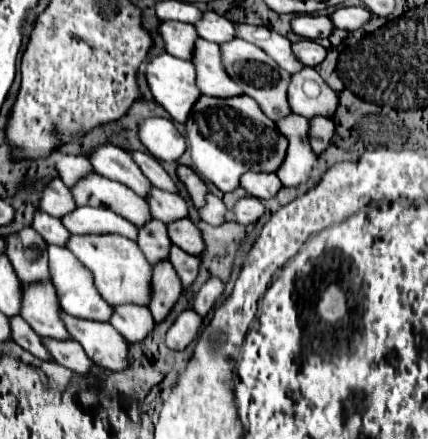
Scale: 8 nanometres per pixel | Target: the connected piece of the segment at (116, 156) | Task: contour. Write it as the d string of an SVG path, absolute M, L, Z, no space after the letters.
M103 143L97 145L89 155L89 163L93 165L95 173L101 173L103 177L113 177L115 181L121 181L123 185L129 185L135 193L141 193L145 197L145 189L149 189L149 179L141 173L137 165L133 165L133 159L129 155L113 145L113 143Z

